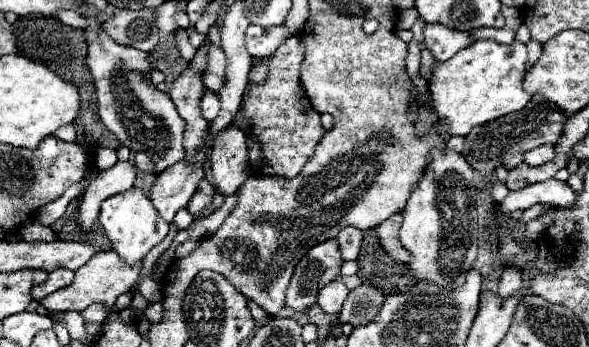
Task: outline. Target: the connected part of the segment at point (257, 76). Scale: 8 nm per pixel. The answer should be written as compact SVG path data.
M267 59L255 63L249 71L249 83L251 85L263 85L263 81L267 81Z

